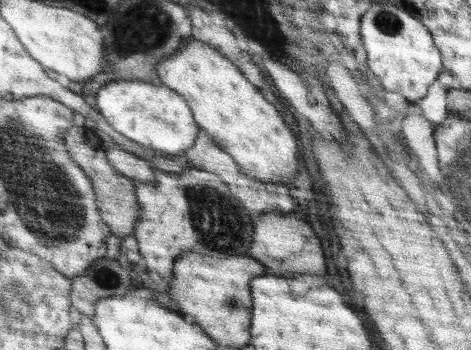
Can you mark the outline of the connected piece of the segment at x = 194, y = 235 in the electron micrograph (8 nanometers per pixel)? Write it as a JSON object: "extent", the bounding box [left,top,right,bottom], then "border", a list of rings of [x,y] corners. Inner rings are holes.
{"extent":[133,167,252,280],"border":[[[154,167],[154,181],[156,181],[154,184],[134,181],[135,195],[140,205],[140,218],[133,236],[138,241],[140,255],[149,273],[158,279],[170,280],[173,277],[173,261],[183,252],[203,253],[216,258],[221,258],[221,255],[246,255],[252,242],[252,216],[220,177],[193,167],[181,173],[165,172]]]}

